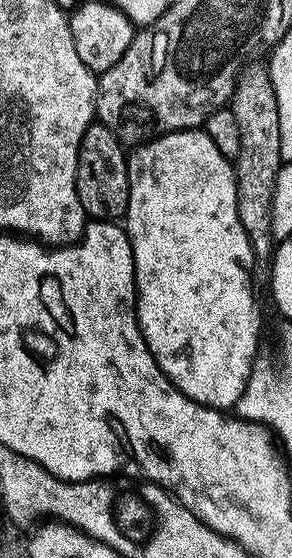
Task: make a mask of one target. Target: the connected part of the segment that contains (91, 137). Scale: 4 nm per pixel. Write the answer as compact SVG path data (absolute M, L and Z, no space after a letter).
M94 123L87 130L79 150L78 185L83 209L95 222L119 222L128 213L130 179L128 155L120 137L101 123Z

